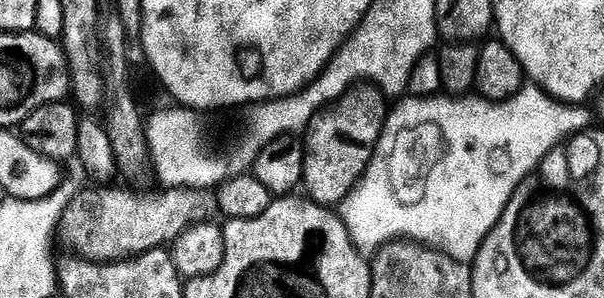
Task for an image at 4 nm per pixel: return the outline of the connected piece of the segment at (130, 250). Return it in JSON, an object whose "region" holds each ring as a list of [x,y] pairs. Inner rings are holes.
{"region":[[[176,187],[153,197],[139,197],[121,189],[91,193],[95,207],[93,245],[76,253],[80,260],[93,264],[112,264],[128,260],[175,241],[183,230],[212,222],[218,216],[217,200],[208,189]]]}

